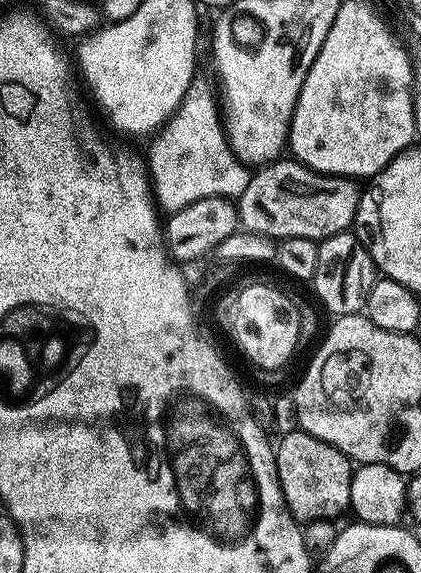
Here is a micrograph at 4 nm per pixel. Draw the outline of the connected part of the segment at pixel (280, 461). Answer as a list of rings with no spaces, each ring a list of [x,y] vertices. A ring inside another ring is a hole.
[[[304,430],[284,433],[280,439],[281,441],[276,441],[275,444],[273,461],[277,467],[277,481],[281,487],[281,493],[294,520],[298,522],[304,522],[304,520],[333,520],[336,516],[343,515],[344,512],[348,513],[350,511],[351,478],[354,470],[354,465],[349,457],[343,455],[334,444],[323,442]]]

